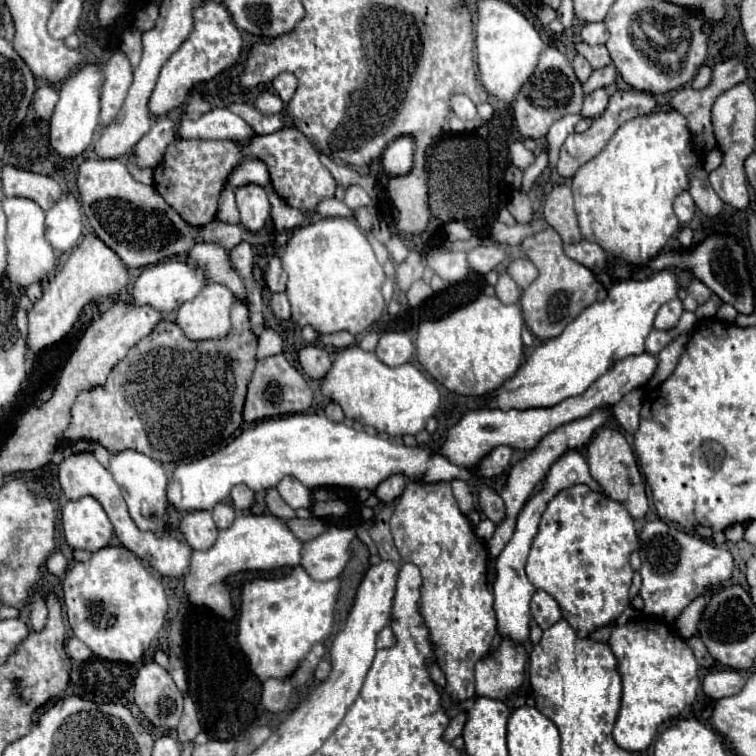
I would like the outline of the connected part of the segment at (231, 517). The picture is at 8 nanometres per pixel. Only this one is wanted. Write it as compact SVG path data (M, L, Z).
M220 502L220 504L214 506L212 516L214 516L214 522L216 522L218 530L226 530L226 528L230 528L232 522L236 520L236 512L234 512L234 508L232 508L230 504L224 504L224 502Z

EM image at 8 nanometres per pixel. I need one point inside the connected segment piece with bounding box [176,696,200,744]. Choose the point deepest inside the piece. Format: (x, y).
(188, 729)

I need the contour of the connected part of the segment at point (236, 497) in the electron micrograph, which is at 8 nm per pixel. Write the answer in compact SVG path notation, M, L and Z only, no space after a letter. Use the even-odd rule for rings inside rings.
M244 484L234 486L230 496L232 496L232 502L234 502L236 510L248 510L252 506L252 502L254 502L254 492Z

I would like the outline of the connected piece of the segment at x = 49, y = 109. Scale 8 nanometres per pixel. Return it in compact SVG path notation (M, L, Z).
M44 82L42 86L36 88L32 104L34 104L34 110L36 110L38 118L48 120L52 116L52 112L54 112L56 102L58 102L58 92L50 82Z

